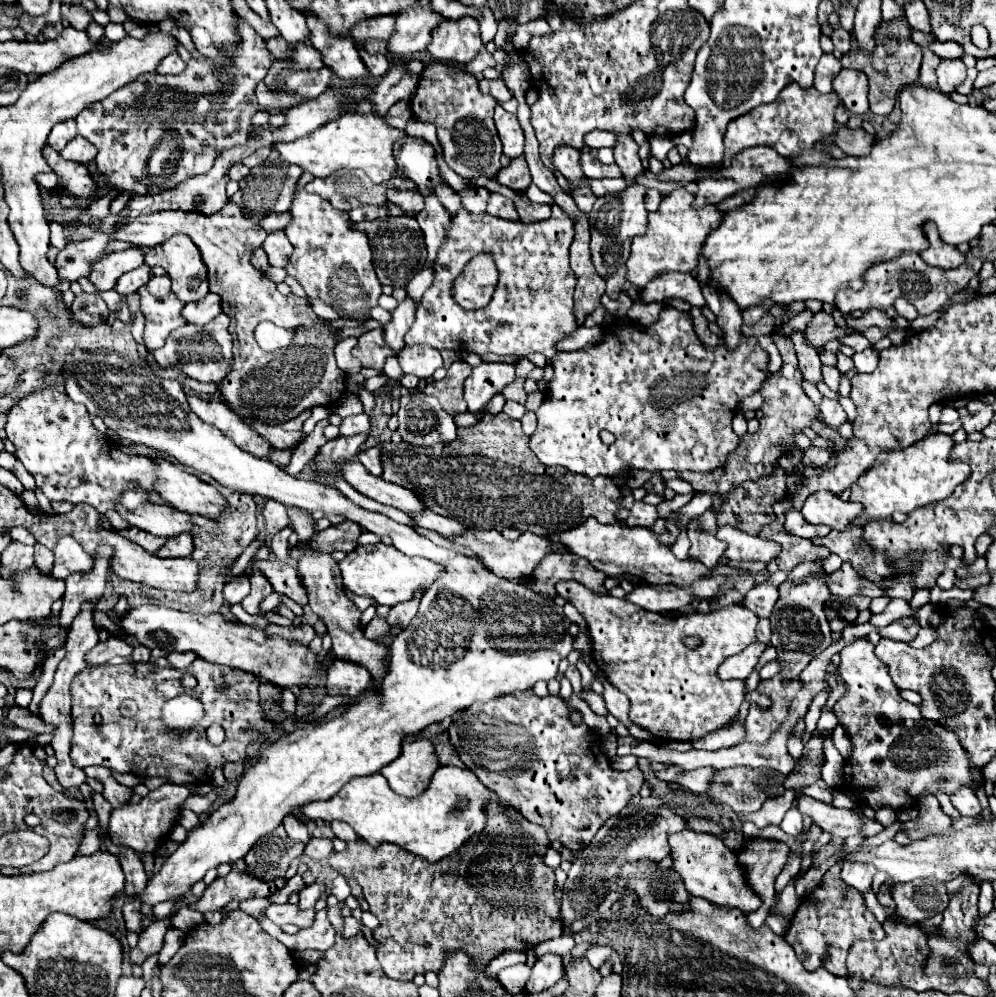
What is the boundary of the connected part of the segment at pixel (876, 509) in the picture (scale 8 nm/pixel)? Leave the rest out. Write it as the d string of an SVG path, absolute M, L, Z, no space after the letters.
M930 434L922 440L916 440L916 444L910 444L908 448L882 452L872 468L868 468L852 486L852 502L864 504L862 516L856 520L856 524L866 524L870 520L882 520L890 518L892 512L904 512L910 514L912 510L940 502L948 498L958 484L962 484L970 476L970 466L962 464L958 460L950 458L950 450L954 446L954 440L950 434Z

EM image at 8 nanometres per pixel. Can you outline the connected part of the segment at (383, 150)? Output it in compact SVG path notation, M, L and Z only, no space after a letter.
M362 100L356 112L346 112L338 120L328 122L326 126L312 132L312 136L304 136L290 144L276 144L274 148L280 152L282 160L288 164L298 164L300 168L312 172L318 178L326 178L336 170L364 170L364 174L374 182L382 184L390 180L396 172L396 162L392 154L392 146L398 138L404 138L406 132L392 128L386 124L384 116L376 116L372 112L372 104Z

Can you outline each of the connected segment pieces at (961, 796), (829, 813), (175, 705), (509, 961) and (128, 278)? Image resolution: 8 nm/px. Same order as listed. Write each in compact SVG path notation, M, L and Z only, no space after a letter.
M962 788L962 790L956 790L952 796L950 796L950 802L952 806L962 814L962 816L978 816L980 814L980 802L978 798L972 794L970 788Z
M798 796L796 808L804 816L810 816L816 826L820 826L824 832L830 832L832 836L840 836L840 838L862 836L864 838L864 836L874 836L882 832L880 822L866 816L858 816L854 810L834 808L810 796Z
M182 694L164 704L162 718L172 728L188 730L204 718L204 708L202 708L200 700L188 696L188 694Z
M504 952L504 954L500 954L496 960L490 962L488 974L494 976L498 970L502 970L502 968L506 968L506 966L520 964L520 962L526 962L526 954L524 954L524 952Z
M142 266L142 268L136 268L136 270L130 270L126 274L122 274L118 278L118 284L116 284L116 292L122 294L122 296L128 296L132 292L136 292L142 284L146 284L150 280L150 266Z

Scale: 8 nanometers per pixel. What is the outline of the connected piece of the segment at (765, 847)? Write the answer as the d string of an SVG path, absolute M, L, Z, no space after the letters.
M748 838L748 844L744 844L744 848L738 854L740 864L746 868L748 884L764 900L764 904L756 912L748 914L748 924L752 928L762 926L768 916L776 894L774 880L782 872L788 854L790 846L786 842L766 838Z

